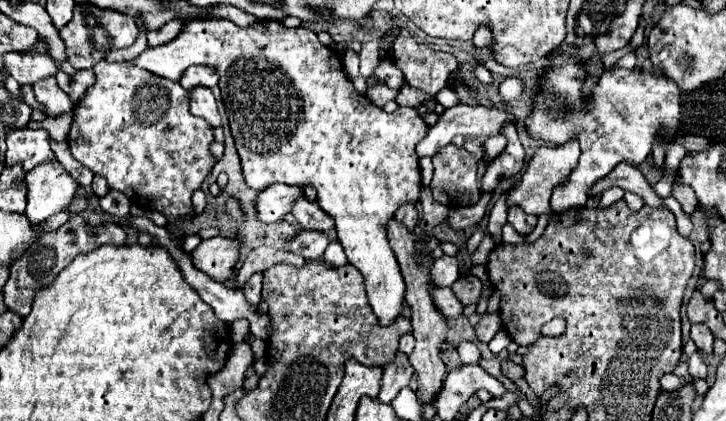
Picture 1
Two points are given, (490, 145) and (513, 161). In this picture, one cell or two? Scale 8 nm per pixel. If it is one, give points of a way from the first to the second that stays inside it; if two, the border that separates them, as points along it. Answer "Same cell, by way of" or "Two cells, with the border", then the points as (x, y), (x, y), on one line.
Two cells, with the border (486, 165), (489, 165), (507, 147), (508, 140), (503, 136)

